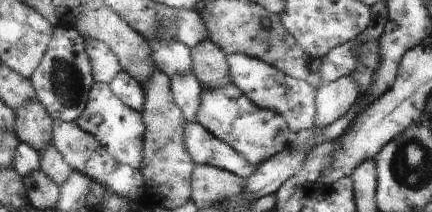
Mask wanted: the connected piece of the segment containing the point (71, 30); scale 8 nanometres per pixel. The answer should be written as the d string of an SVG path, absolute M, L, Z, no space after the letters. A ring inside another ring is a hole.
M60 25L55 29L55 39L42 65L31 77L39 92L40 101L54 116L55 121L76 123L80 121L90 101L90 92L96 83L92 59L86 47L87 38L76 27Z

